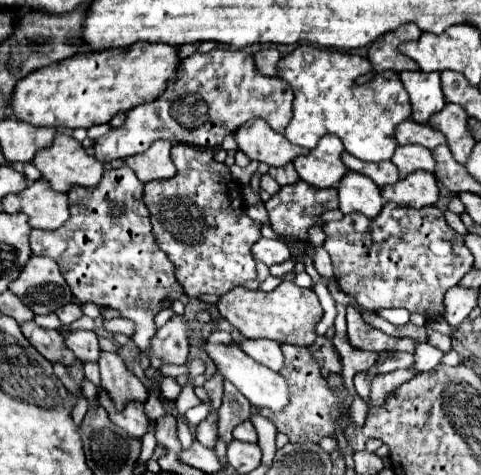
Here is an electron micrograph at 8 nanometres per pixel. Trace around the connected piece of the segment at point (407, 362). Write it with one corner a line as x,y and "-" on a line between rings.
397,351
397,353
391,353
391,355
387,357
387,361
377,367
377,373
389,373
389,371
395,371
395,369
411,367
413,361
415,361
415,355
413,355
413,353

